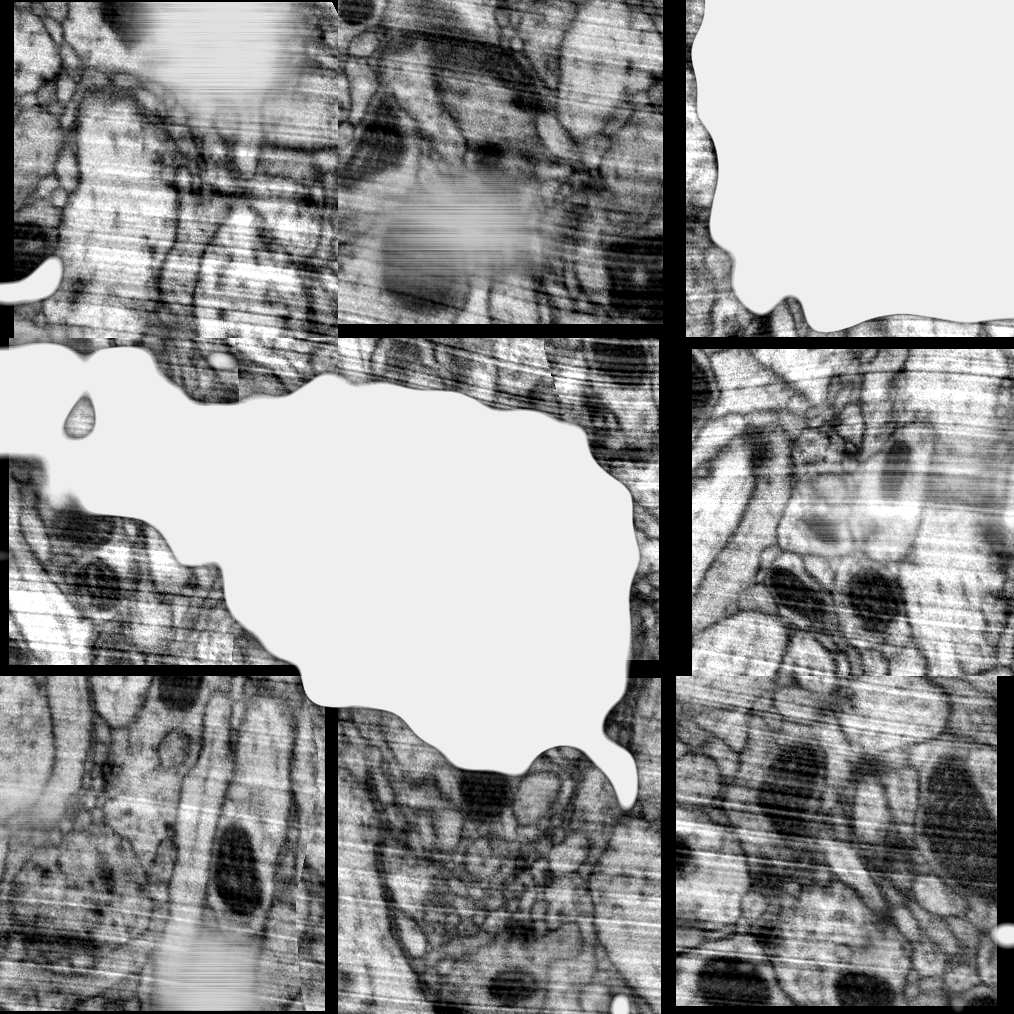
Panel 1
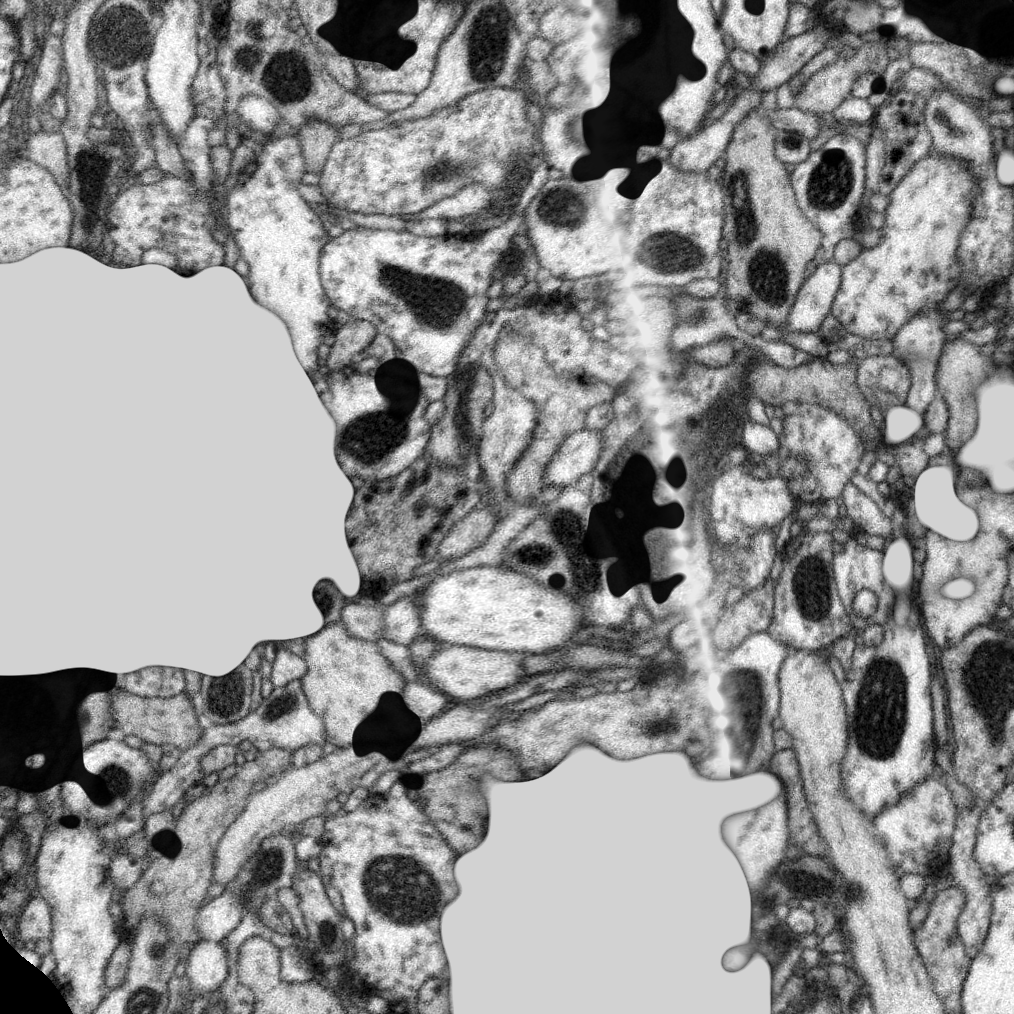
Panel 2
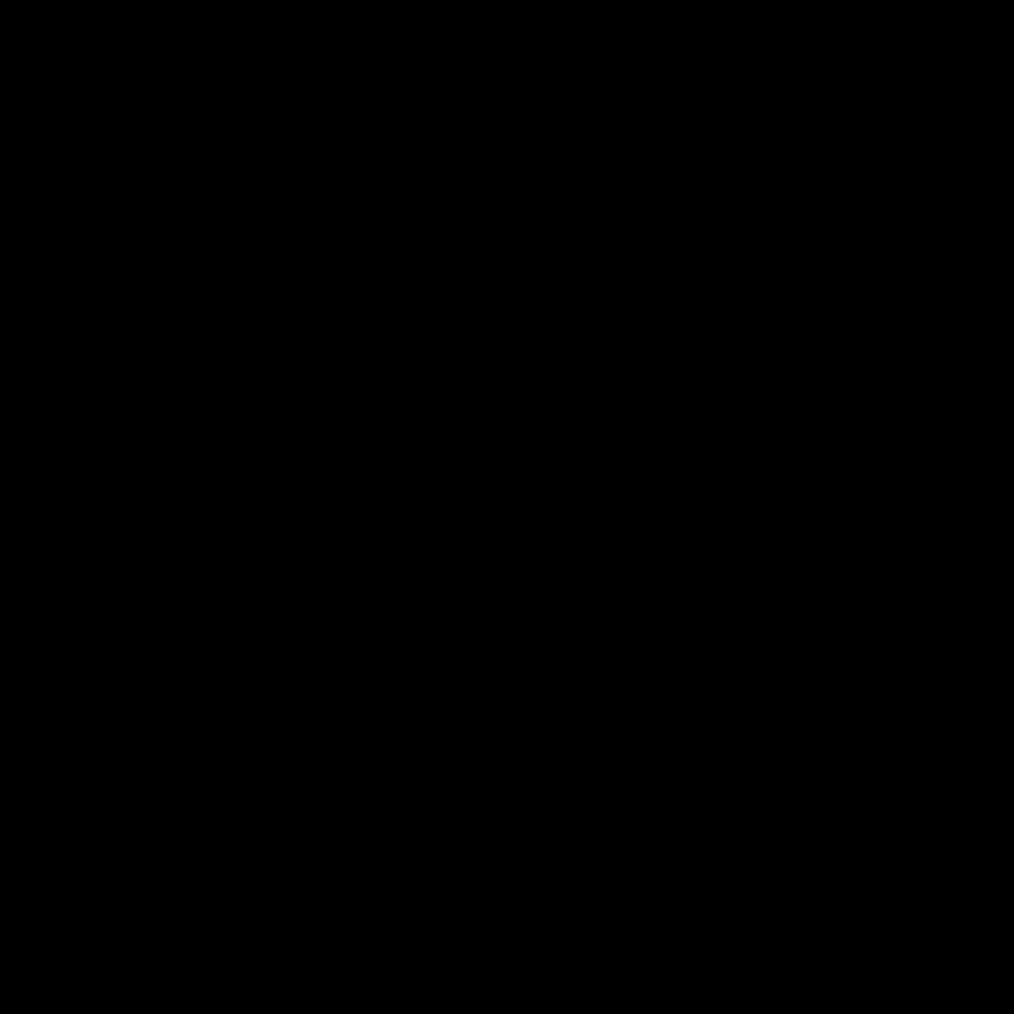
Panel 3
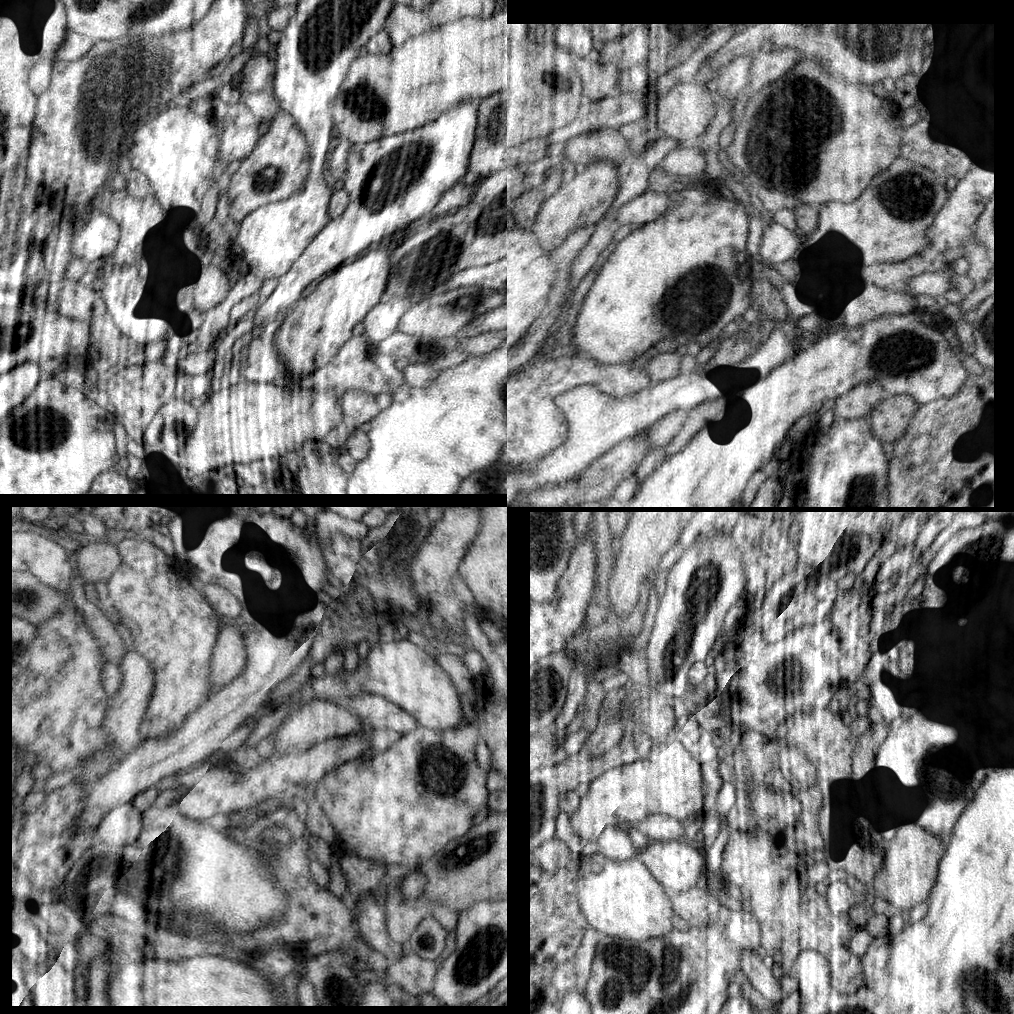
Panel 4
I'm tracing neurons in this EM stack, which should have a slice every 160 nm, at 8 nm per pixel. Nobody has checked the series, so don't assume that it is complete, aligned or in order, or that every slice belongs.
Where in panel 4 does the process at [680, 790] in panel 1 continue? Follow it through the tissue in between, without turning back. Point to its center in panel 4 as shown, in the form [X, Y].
[891, 417]

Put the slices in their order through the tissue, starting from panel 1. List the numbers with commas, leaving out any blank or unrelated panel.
1, 2, 4

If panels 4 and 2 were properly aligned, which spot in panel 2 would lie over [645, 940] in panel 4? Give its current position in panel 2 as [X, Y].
[530, 591]

